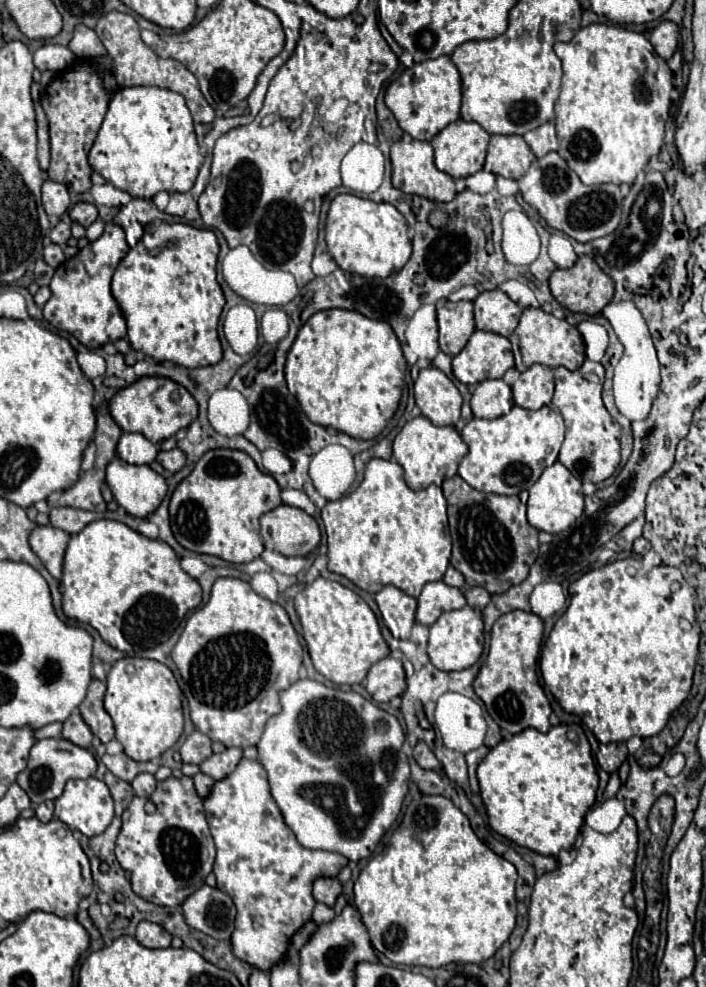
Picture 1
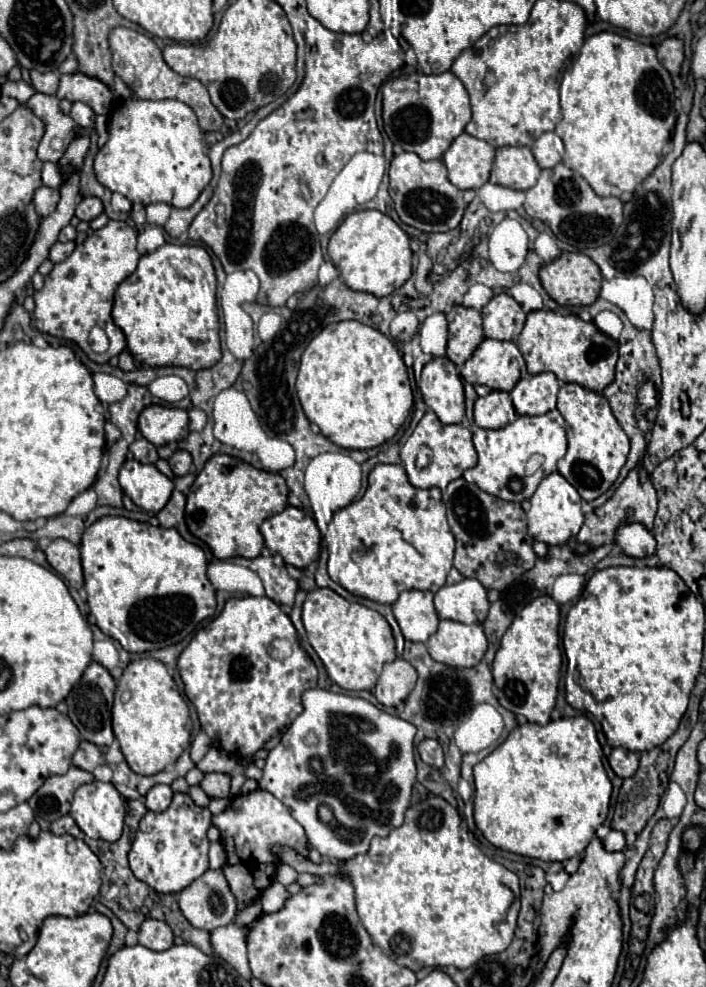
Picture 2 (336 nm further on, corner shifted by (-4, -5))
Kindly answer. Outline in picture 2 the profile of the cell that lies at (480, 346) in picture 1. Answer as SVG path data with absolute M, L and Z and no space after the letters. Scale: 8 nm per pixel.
M485 339L461 367L461 377L471 385L511 391L521 377L519 357L515 343Z

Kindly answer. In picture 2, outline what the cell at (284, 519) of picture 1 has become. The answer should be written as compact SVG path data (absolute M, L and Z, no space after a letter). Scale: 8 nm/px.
M285 507L285 511L269 517L263 521L261 525L261 535L265 539L265 545L271 553L279 553L283 557L285 563L293 565L293 567L307 567L311 561L315 561L319 557L319 547L321 547L321 533L317 529L317 523L311 515L307 515L305 511L297 509L297 507Z

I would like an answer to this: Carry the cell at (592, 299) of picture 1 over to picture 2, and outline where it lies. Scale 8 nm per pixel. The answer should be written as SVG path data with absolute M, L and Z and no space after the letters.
M561 253L559 259L549 261L541 267L541 283L547 291L547 295L557 301L563 307L587 307L591 303L595 303L595 299L599 297L601 291L601 283L603 283L603 275L597 267L595 261L591 261L587 255L583 253Z

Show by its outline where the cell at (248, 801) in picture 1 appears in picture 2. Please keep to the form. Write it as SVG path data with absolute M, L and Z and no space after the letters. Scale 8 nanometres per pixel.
M255 789L247 795L237 795L225 811L213 815L211 823L221 831L221 843L227 853L227 863L223 873L229 881L229 887L237 899L237 909L249 907L261 893L273 883L275 871L281 859L273 853L273 847L291 847L301 857L309 857L311 845L303 827L291 817L289 809L273 797L269 791Z

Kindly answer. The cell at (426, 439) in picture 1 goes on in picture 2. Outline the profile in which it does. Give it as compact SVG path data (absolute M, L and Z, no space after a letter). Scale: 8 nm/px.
M427 411L419 425L415 427L413 435L405 441L401 449L403 467L409 475L411 485L419 489L431 489L439 487L441 491L455 479L459 479L465 469L475 467L477 455L471 441L471 431L463 425L445 425L439 421L439 417L433 411Z

